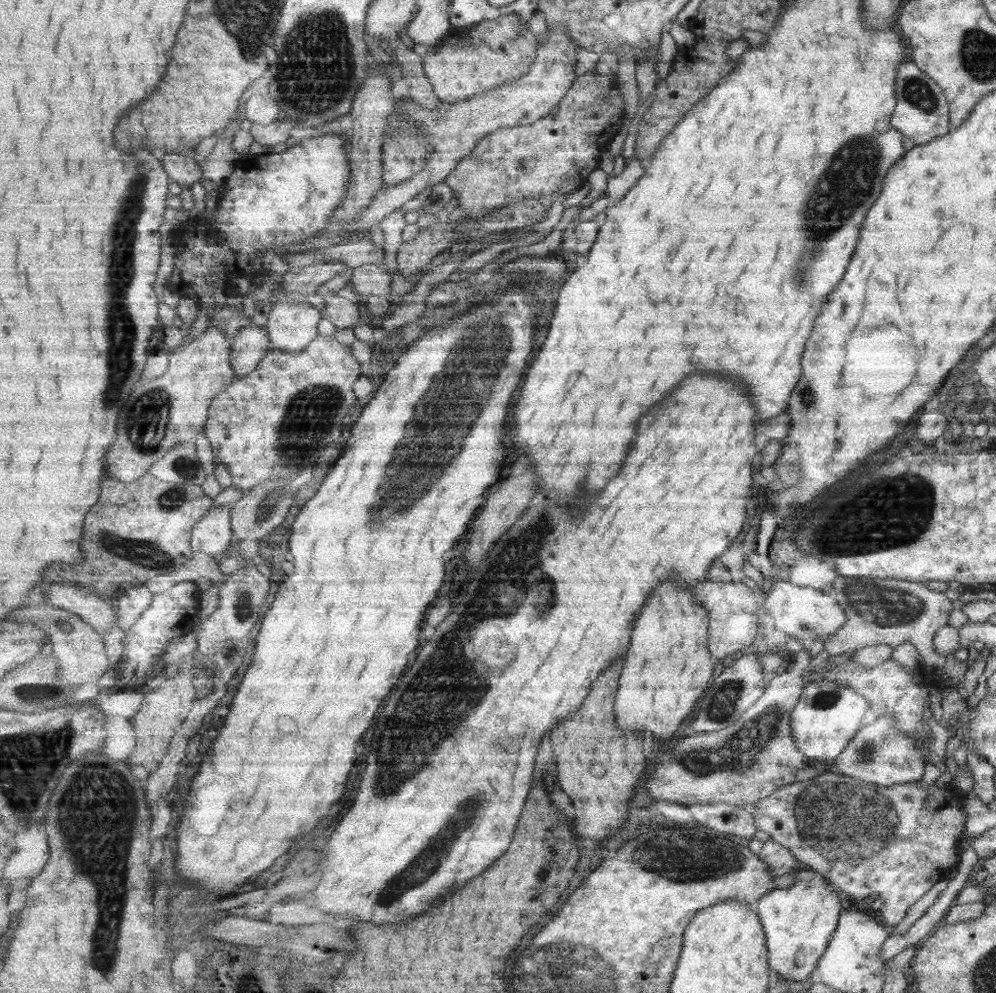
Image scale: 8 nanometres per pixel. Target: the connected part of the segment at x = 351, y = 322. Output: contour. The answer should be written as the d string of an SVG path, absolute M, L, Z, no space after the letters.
M325 292L323 296L327 303L323 316L337 329L354 329L361 319L365 319L361 306L339 292Z

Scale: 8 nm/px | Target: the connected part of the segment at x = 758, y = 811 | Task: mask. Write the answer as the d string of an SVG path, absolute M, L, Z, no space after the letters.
M828 772L777 788L770 796L754 803L752 818L757 830L768 832L774 842L785 846L800 862L823 874L831 886L842 890L842 894L862 900L872 892L877 892L884 904L880 910L882 923L890 928L896 926L906 916L910 906L920 900L936 882L946 878L961 860L962 850L957 844L957 834L966 824L964 801L965 793L958 793L953 785L941 789L936 783L923 787L916 781L883 787L859 778Z

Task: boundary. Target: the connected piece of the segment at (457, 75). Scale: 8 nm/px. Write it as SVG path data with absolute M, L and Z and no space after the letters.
M508 14L496 20L486 20L479 24L475 30L460 32L457 28L451 31L449 37L439 44L439 51L433 51L425 55L425 71L434 82L436 94L446 102L458 102L468 100L483 92L490 92L502 86L509 80L522 78L533 70L533 64L539 57L538 38L530 32L529 24L525 24L519 14Z

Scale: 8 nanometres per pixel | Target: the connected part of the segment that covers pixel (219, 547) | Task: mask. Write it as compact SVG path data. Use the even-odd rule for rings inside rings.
M234 505L213 507L197 524L193 532L193 549L195 552L207 552L214 556L222 557L232 546L236 539L233 529Z

